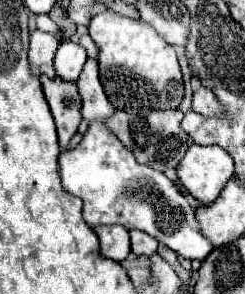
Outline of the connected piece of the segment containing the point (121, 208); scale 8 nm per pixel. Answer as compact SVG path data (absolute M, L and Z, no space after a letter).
M92 124L74 150L62 150L58 166L64 190L82 198L88 226L120 224L128 230L138 228L188 260L204 260L214 250L210 240L202 236L196 210L188 204L186 194L162 172L138 164L104 124Z

